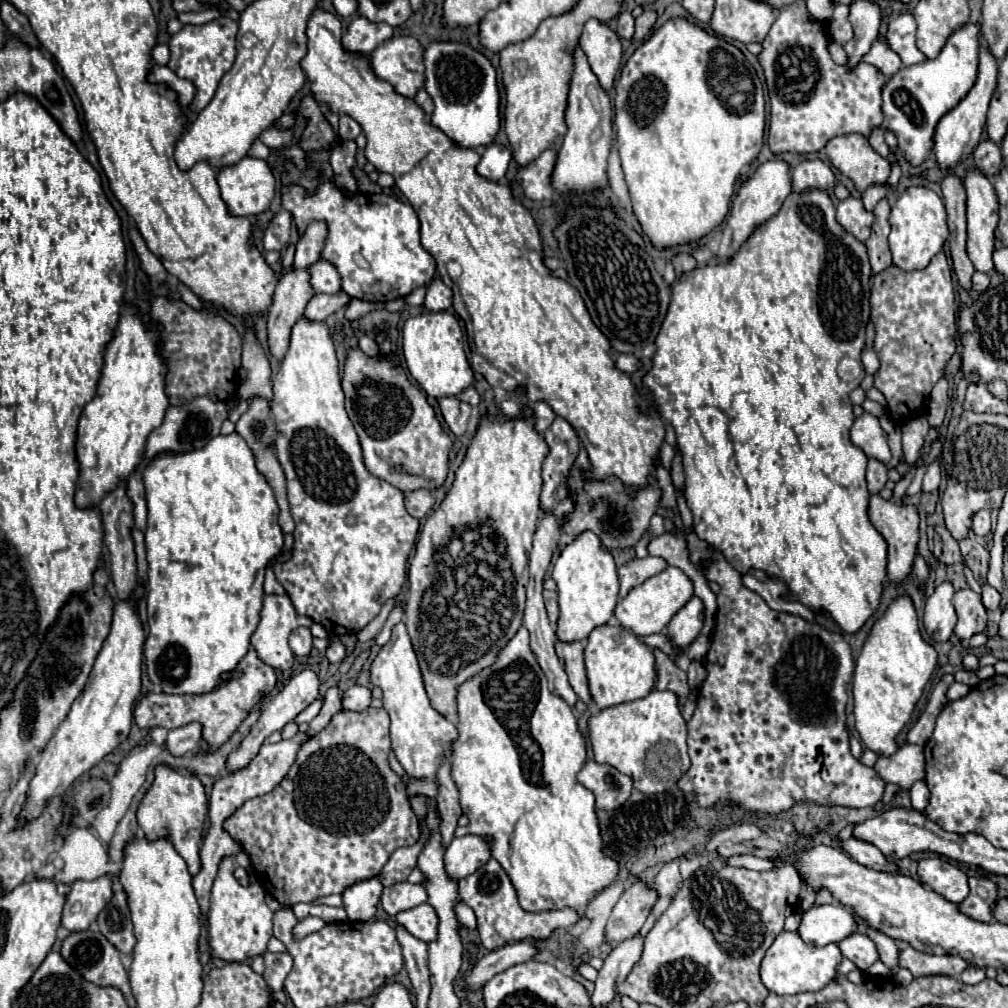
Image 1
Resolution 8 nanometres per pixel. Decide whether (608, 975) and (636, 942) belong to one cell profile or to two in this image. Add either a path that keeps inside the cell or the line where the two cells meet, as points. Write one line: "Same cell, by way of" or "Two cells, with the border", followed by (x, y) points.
Same cell, by way of (612, 964)

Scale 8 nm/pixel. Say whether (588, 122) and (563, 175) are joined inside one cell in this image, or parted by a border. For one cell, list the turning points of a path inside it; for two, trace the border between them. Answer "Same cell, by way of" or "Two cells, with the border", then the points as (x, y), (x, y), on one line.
Same cell, by way of (583, 149)

